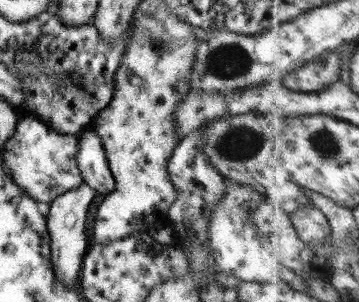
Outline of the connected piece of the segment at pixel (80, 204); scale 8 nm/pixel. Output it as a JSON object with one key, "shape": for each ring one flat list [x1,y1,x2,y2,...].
{"shape":[[85,184,77,188,65,191,63,194,56,196,47,204,46,228,49,236,49,249,51,250,51,265,53,275,57,281,63,285,77,284,81,260,89,248,87,238,85,238,85,219,89,202,96,192]]}

